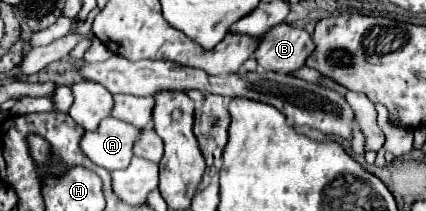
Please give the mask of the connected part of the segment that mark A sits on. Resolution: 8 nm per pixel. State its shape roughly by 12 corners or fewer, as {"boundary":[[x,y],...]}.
{"boundary":[[107,117],[81,149],[107,171],[125,169],[141,129]]}

